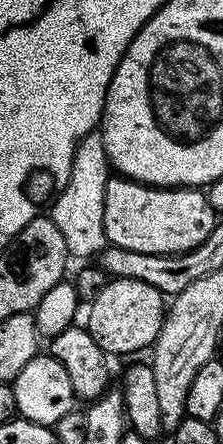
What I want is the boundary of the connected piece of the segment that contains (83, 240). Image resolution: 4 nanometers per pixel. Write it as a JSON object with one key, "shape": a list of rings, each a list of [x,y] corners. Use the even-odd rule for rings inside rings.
{"shape":[[[95,131],[84,135],[84,139],[74,152],[72,175],[68,175],[64,191],[56,194],[48,209],[52,223],[56,223],[60,235],[64,235],[64,247],[71,258],[97,258],[108,244],[104,231],[104,195],[111,176],[112,166],[101,132]]]}

